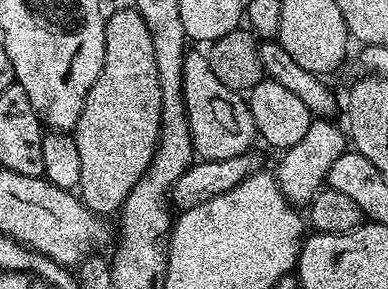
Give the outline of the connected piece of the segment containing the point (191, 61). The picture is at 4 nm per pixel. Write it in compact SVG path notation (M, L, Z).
M188 50L183 57L183 100L196 156L200 160L225 161L225 157L243 155L252 150L255 131L257 135L256 116L252 108L247 108L248 100L240 92L226 88L217 79L210 58L195 51L198 50Z

